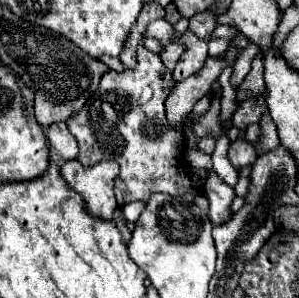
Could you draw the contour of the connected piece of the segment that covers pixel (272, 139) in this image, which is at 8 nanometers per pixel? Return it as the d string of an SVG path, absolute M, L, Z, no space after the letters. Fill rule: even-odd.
M264 113L264 117L260 119L260 143L256 145L256 151L258 151L258 153L270 151L270 149L276 147L278 143L280 143L280 139L278 139L276 123L272 121L272 117L270 117L268 113Z

